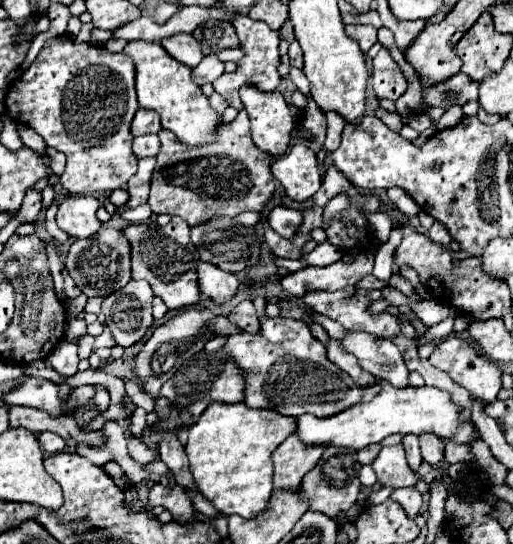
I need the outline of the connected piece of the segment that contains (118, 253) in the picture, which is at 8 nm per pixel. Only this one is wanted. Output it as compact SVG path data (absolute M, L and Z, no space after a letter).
M103 225L101 231L89 239L77 239L67 257L65 257L65 267L69 275L73 277L75 285L87 295L87 297L107 297L113 291L125 287L131 281L131 257L129 257L129 241L125 239L121 229L107 227Z

